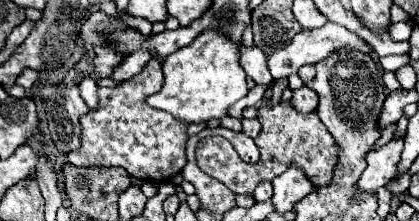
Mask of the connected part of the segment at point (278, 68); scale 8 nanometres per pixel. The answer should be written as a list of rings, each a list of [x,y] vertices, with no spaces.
[[[327,22],[327,24],[321,26],[321,28],[311,28],[311,30],[307,28],[307,30],[301,30],[301,32],[293,38],[293,42],[291,42],[287,48],[283,48],[283,50],[279,50],[279,52],[267,56],[267,64],[269,64],[269,70],[271,70],[271,74],[273,74],[275,80],[277,80],[277,78],[287,78],[289,74],[297,72],[301,66],[305,66],[305,64],[317,64],[317,62],[321,62],[321,60],[333,56],[333,52],[339,52],[341,48],[353,48],[353,50],[361,50],[361,52],[365,52],[365,54],[373,54],[373,48],[371,48],[365,40],[361,40],[357,34],[349,32],[347,28],[343,28],[343,26],[339,26],[339,24]]]

